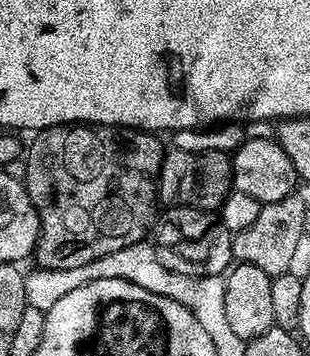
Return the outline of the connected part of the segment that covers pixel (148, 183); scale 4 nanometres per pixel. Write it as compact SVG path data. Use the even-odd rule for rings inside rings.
M65 124L63 126L48 126L35 135L36 138L26 150L24 162L23 184L40 218L40 235L36 241L34 262L41 270L54 268L80 268L82 264L90 264L102 256L110 256L110 252L118 252L118 248L130 248L134 244L145 241L153 229L158 217L158 183L160 181L160 166L164 162L166 146L160 143L161 135L151 130L129 128L127 126L97 126L95 124Z

